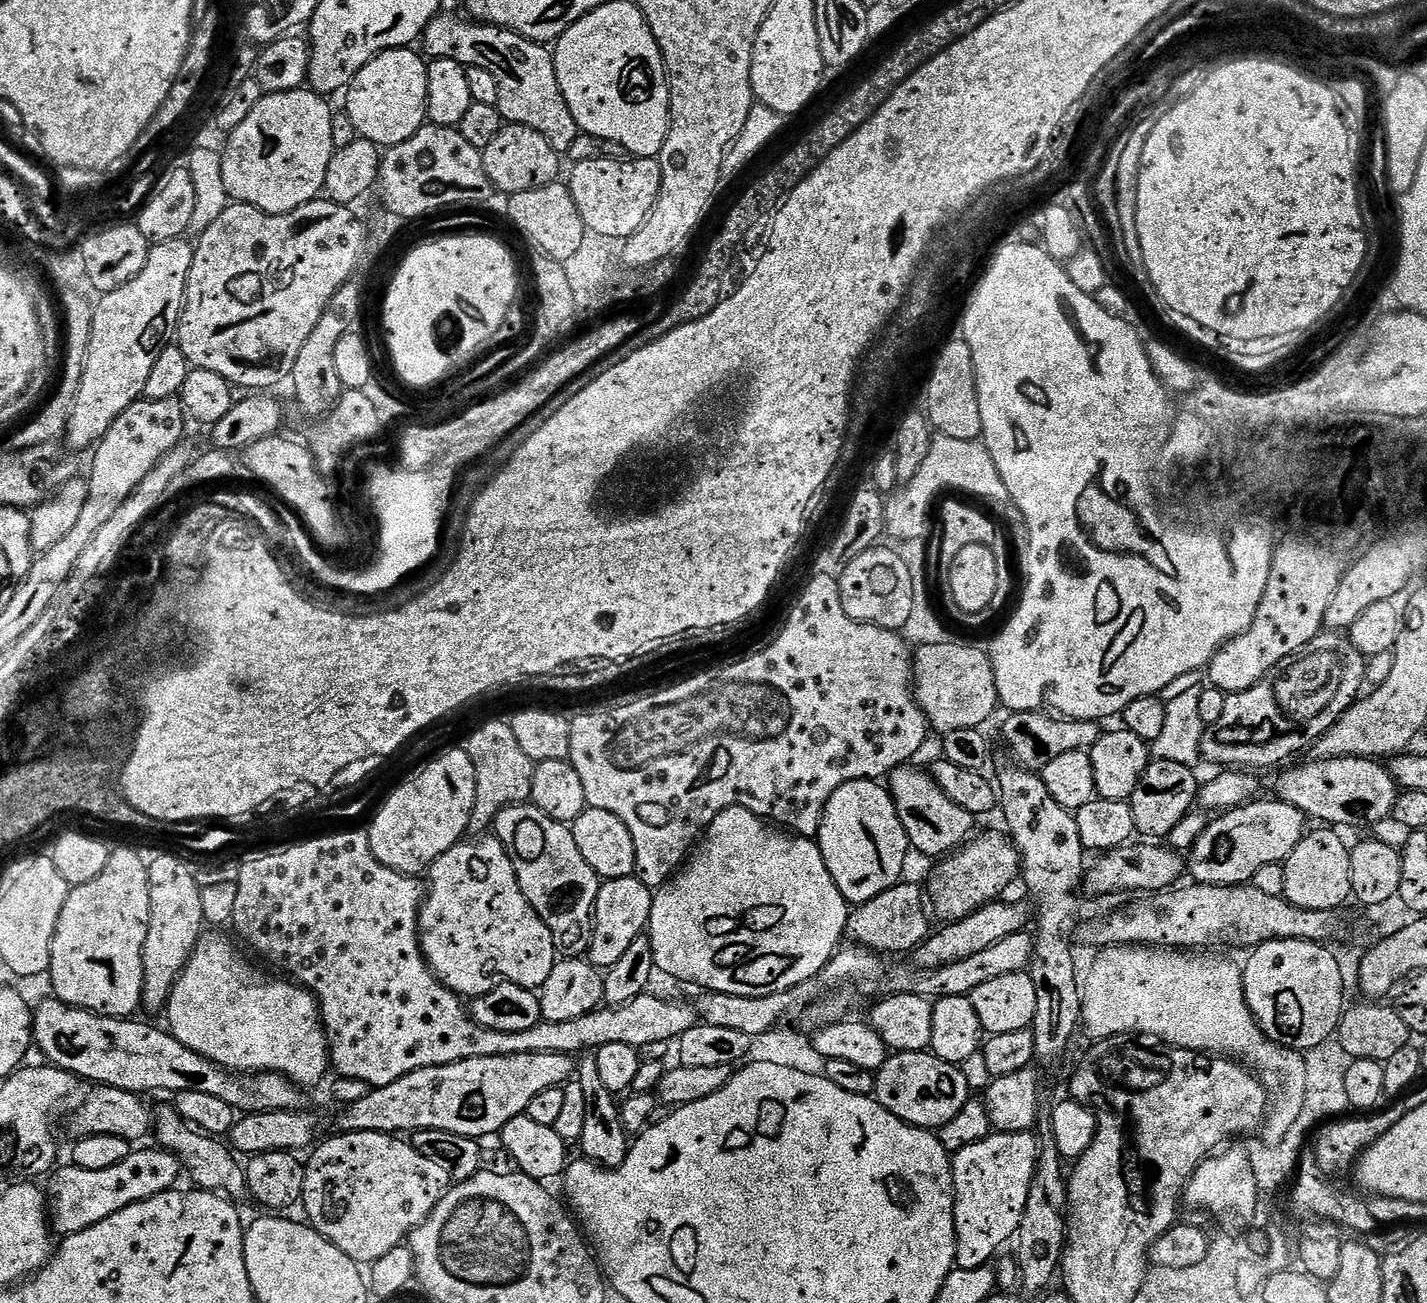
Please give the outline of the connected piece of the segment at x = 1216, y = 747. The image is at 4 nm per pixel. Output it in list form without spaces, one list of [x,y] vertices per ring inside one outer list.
[[[1336,630],[1321,631],[1306,646],[1302,646],[1296,651],[1295,656],[1286,658],[1274,670],[1270,670],[1270,674],[1266,674],[1266,684],[1258,682],[1254,686],[1250,686],[1250,690],[1242,690],[1226,695],[1226,706],[1222,709],[1222,718],[1218,718],[1218,722],[1207,725],[1204,729],[1204,737],[1202,738],[1202,746],[1200,747],[1201,757],[1205,761],[1209,760],[1212,764],[1224,764],[1220,766],[1231,766],[1236,770],[1257,770],[1256,768],[1272,768],[1275,764],[1284,766],[1289,763],[1287,761],[1291,756],[1296,756],[1299,752],[1304,752],[1313,747],[1316,741],[1322,739],[1328,731],[1340,721],[1340,716],[1344,711],[1338,706],[1340,704],[1340,694],[1344,690],[1344,684],[1357,684],[1361,689],[1366,684],[1366,657],[1353,646],[1351,639],[1347,635],[1341,634]]]

